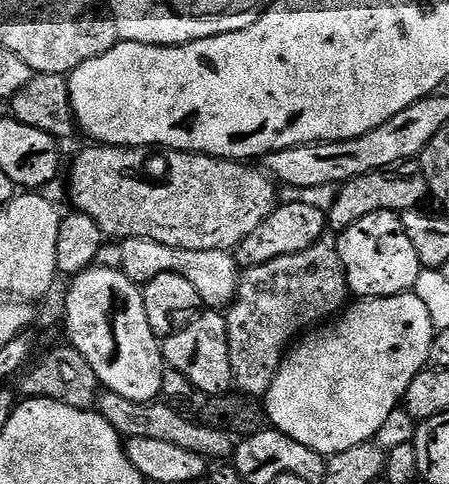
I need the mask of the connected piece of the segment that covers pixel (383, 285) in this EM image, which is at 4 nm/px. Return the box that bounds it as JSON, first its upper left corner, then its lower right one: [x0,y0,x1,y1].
[334,212,422,300]

